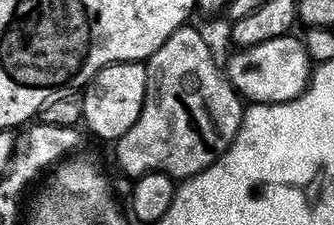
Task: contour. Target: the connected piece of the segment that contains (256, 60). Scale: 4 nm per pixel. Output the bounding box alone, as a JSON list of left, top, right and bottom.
[226,37,314,106]

